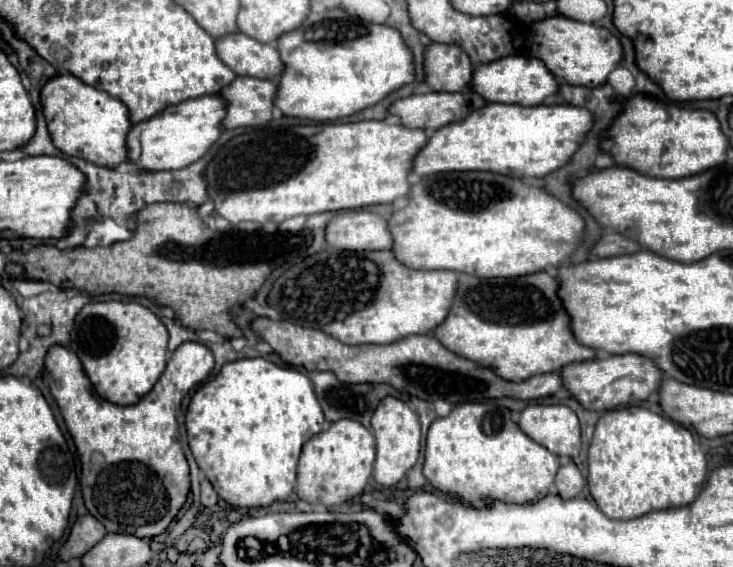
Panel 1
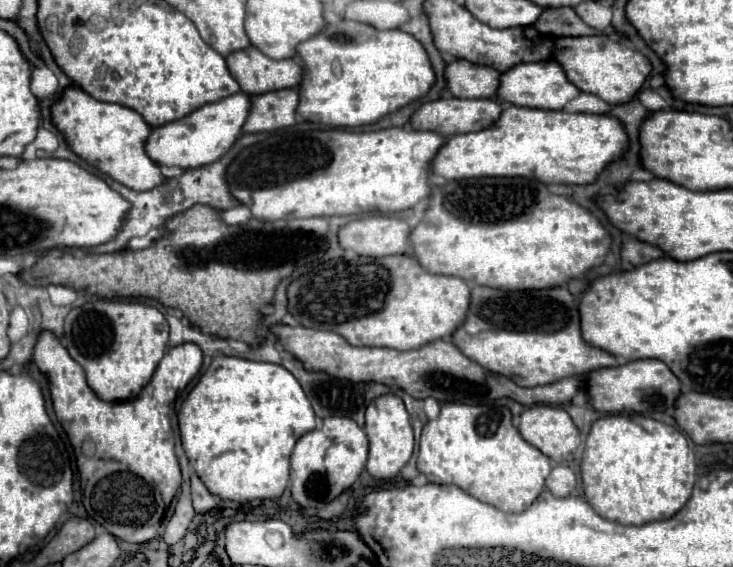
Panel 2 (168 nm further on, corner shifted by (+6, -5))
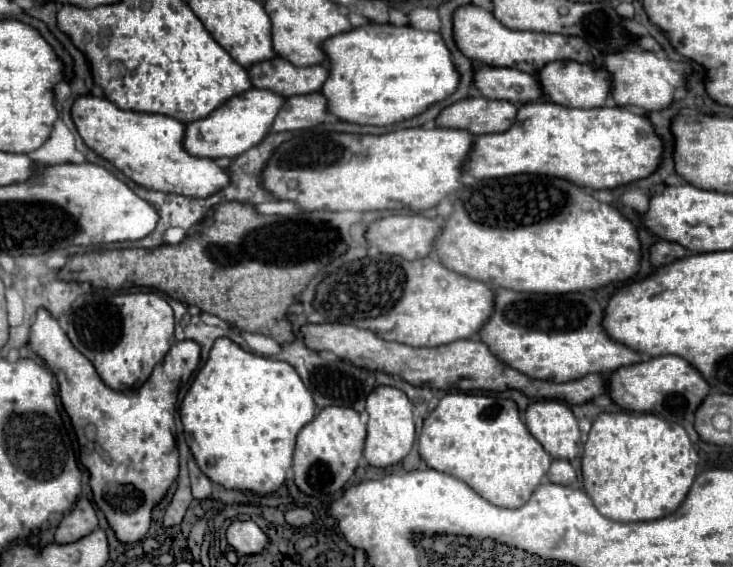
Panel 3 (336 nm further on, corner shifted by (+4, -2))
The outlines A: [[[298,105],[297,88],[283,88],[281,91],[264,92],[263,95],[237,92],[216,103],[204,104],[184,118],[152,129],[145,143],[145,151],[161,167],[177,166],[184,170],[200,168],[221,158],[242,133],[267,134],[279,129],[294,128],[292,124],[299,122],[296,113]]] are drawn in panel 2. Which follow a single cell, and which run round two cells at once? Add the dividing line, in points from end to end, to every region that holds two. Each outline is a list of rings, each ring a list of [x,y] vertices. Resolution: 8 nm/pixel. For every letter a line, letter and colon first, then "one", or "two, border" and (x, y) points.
A: two, border (251, 95), (250, 109), (242, 124), (242, 132)

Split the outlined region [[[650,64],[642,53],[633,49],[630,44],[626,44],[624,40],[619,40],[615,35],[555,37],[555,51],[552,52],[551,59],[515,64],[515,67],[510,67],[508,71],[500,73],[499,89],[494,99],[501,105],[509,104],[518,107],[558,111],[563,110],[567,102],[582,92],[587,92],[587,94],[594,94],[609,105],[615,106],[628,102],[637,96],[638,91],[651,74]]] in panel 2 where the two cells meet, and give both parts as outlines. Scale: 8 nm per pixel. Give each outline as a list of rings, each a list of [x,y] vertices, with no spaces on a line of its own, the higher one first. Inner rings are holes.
[[[615,35],[555,37],[555,51],[551,59],[560,64],[567,79],[580,93],[594,94],[611,106],[635,98],[651,74],[649,60]]]
[[[546,59],[541,62],[515,64],[515,67],[510,67],[508,71],[500,73],[499,89],[494,99],[501,105],[558,111],[563,110],[566,103],[579,94],[581,94],[580,90],[567,79],[560,64],[554,59]]]

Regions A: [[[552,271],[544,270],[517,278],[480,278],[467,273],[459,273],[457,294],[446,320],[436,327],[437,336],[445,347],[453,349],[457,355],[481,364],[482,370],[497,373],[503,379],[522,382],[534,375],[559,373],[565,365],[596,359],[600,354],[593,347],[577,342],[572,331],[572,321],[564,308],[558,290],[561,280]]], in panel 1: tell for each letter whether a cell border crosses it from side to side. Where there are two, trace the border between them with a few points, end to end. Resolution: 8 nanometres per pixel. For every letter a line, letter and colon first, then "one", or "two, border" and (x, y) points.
A: one

